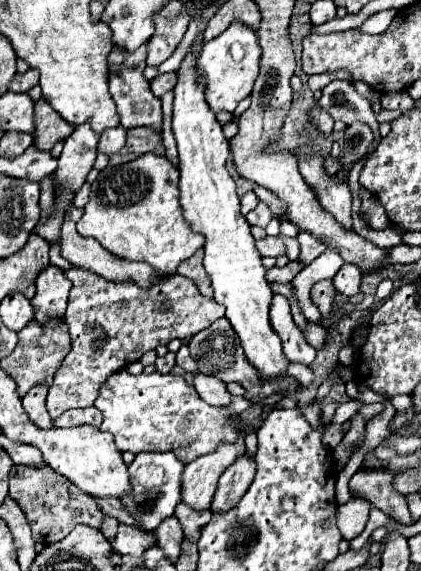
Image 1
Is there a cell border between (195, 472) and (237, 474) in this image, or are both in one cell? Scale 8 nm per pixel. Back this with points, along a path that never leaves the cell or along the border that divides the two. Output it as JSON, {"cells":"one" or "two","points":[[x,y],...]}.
{"cells":"two","points":[[210,509],[219,478],[229,466],[232,466],[238,460],[238,457],[244,456],[246,453]]}

